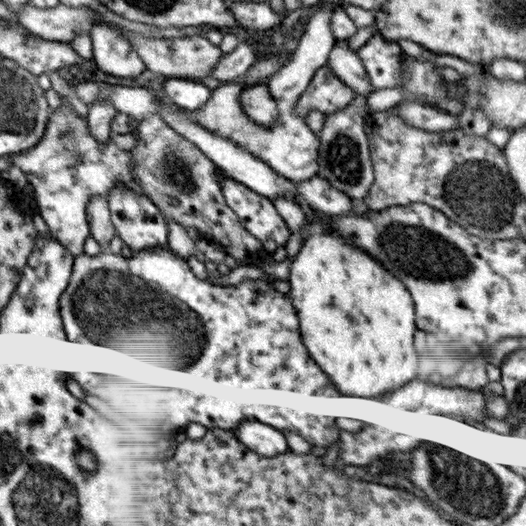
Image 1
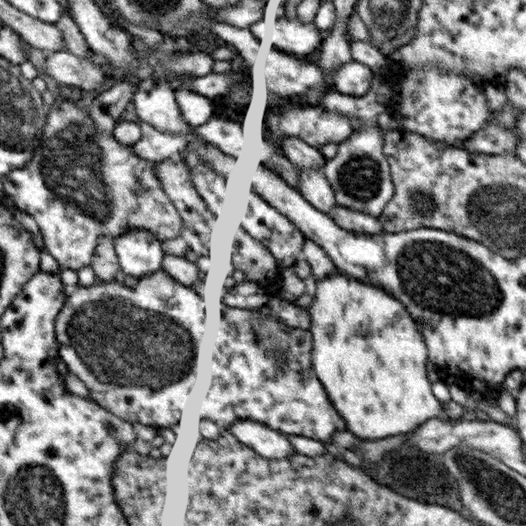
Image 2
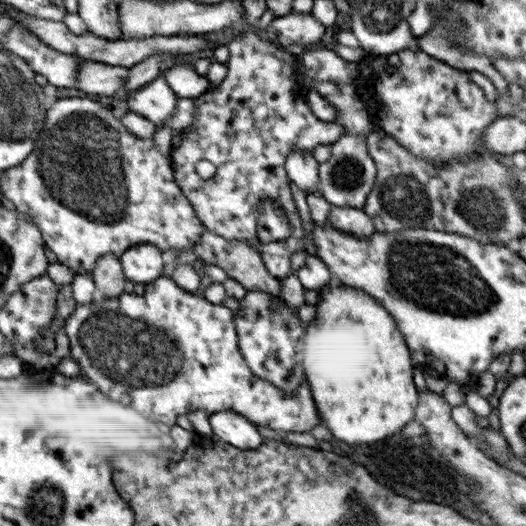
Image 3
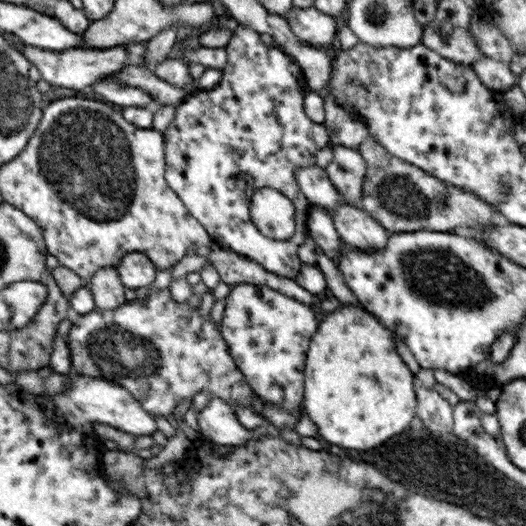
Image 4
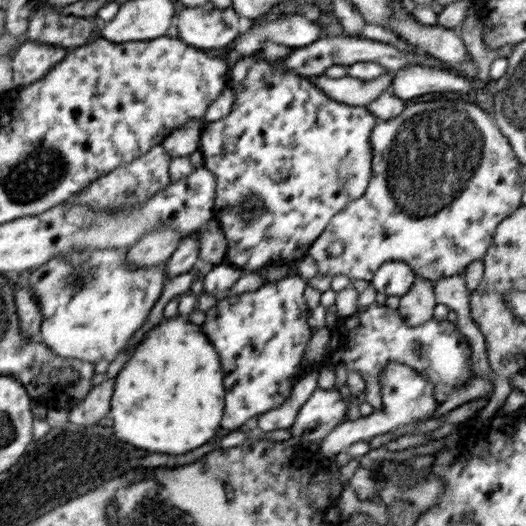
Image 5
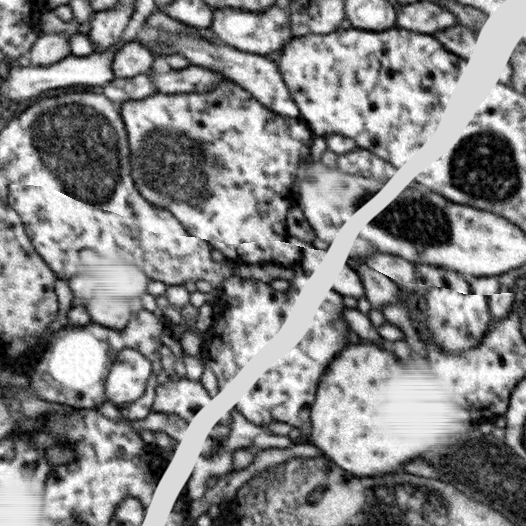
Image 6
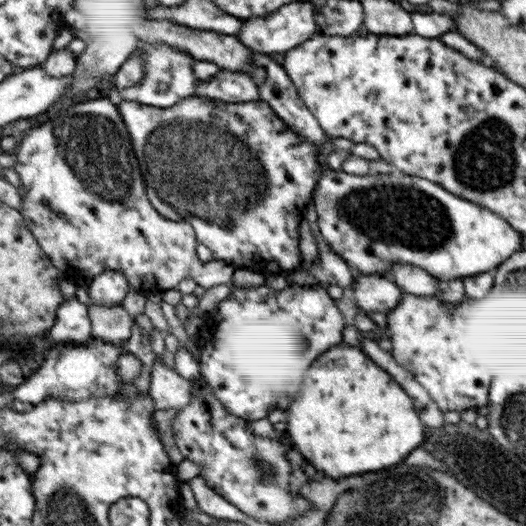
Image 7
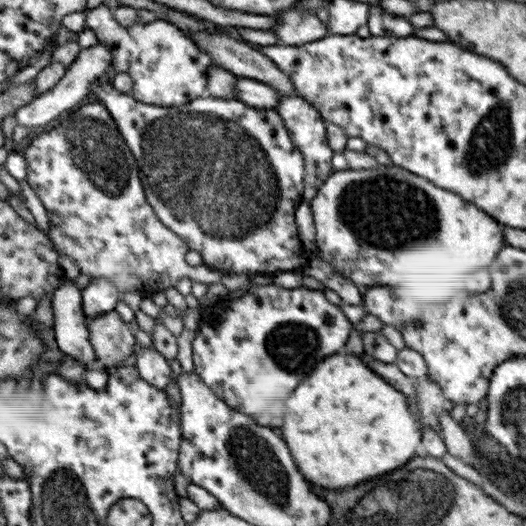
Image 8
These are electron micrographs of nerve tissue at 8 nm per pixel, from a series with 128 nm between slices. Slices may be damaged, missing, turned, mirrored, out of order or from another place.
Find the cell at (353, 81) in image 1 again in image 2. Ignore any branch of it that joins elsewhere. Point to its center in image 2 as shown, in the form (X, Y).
(354, 79)

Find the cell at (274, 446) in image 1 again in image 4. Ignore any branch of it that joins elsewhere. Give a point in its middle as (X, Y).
(218, 423)

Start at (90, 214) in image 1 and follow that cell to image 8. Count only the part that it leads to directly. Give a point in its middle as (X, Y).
(113, 341)

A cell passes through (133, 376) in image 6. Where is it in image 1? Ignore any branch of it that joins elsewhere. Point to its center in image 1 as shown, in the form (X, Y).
(16, 431)

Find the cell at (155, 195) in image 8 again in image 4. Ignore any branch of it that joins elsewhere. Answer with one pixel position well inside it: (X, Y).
(249, 133)

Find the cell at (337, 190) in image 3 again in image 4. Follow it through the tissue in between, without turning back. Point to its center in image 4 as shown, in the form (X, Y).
(349, 169)

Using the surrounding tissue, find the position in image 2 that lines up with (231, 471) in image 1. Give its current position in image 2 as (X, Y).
(247, 480)

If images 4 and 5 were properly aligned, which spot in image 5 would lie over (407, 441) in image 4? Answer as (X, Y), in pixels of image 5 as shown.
(118, 441)

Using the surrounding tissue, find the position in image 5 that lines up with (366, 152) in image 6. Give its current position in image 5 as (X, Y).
(146, 158)

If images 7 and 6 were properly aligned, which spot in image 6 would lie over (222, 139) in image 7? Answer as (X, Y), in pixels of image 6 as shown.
(207, 132)

